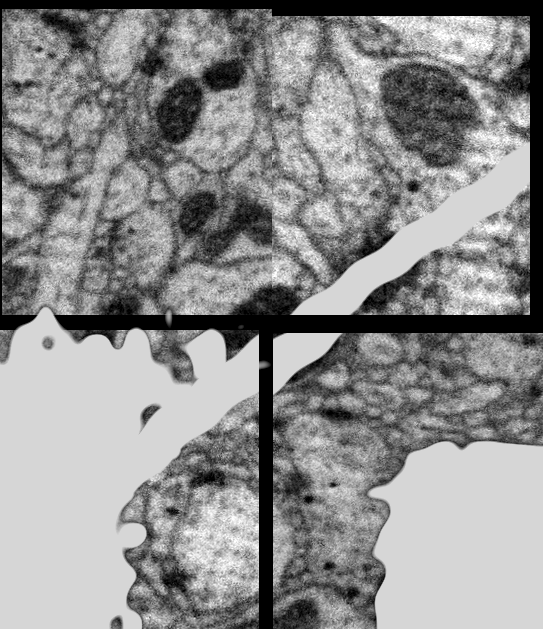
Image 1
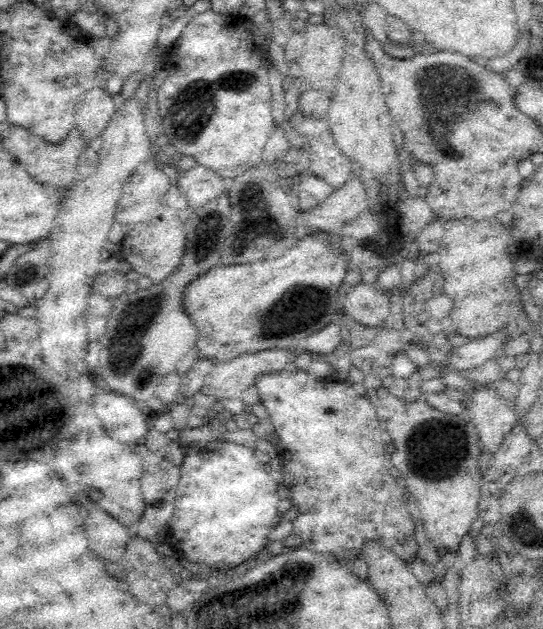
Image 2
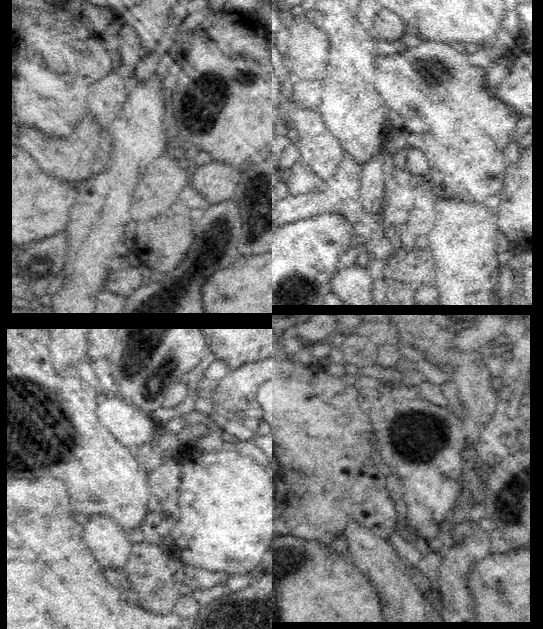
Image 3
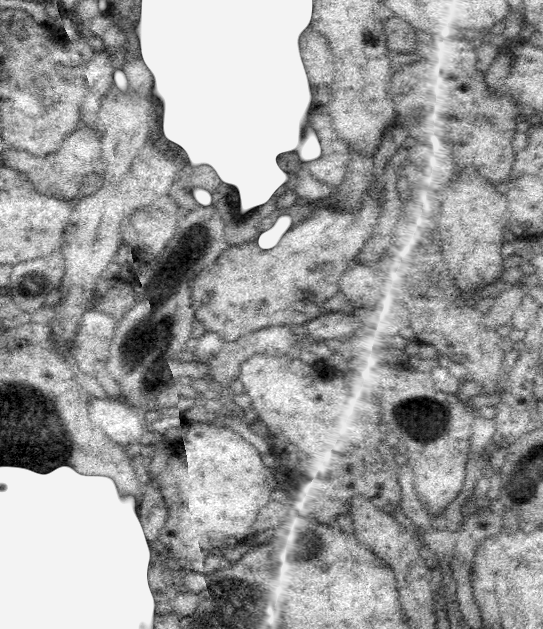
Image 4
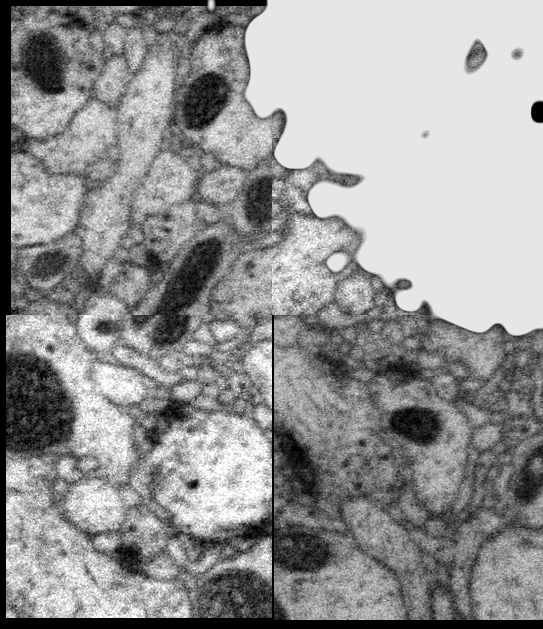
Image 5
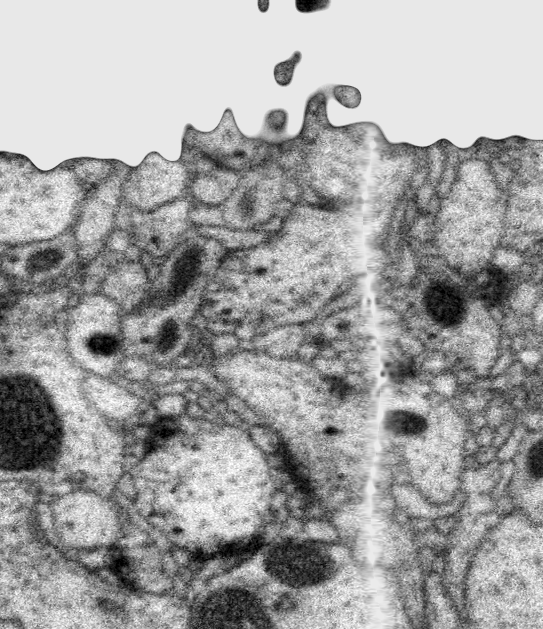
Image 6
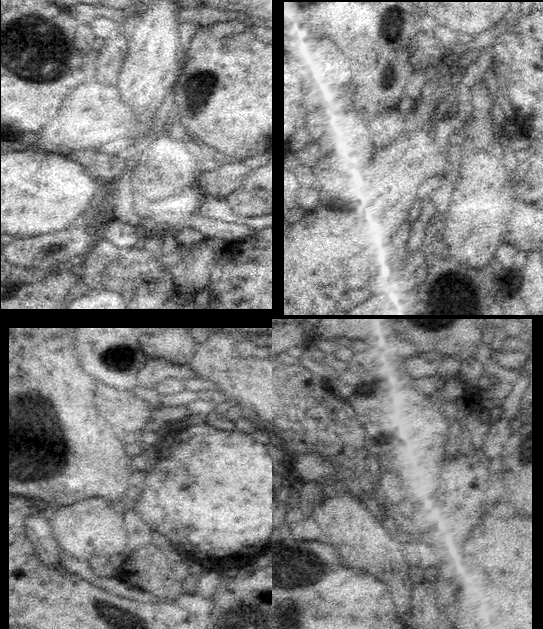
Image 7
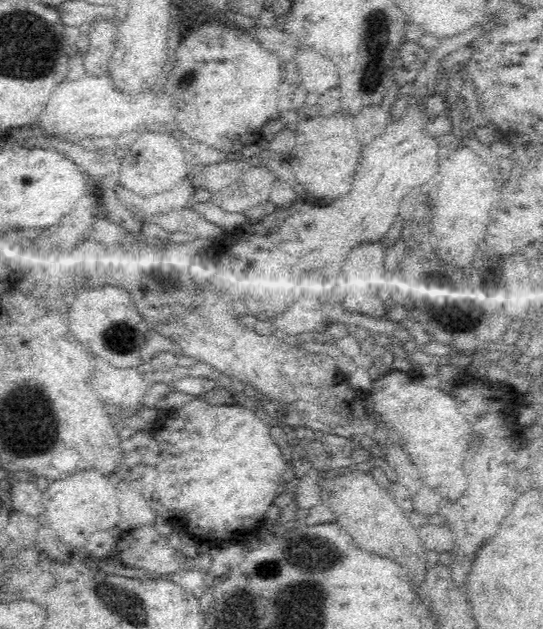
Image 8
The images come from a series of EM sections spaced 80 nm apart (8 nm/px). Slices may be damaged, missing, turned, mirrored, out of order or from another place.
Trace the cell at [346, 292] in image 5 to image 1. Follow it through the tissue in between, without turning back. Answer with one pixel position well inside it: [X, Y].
[380, 346]

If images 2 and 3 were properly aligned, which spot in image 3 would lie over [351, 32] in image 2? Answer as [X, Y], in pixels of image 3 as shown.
[339, 22]

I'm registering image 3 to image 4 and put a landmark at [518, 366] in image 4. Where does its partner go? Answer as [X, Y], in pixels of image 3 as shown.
[506, 378]

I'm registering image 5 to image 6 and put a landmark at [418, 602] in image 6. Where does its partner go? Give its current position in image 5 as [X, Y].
[420, 599]

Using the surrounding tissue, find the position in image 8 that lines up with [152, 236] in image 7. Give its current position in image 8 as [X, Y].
[138, 236]

